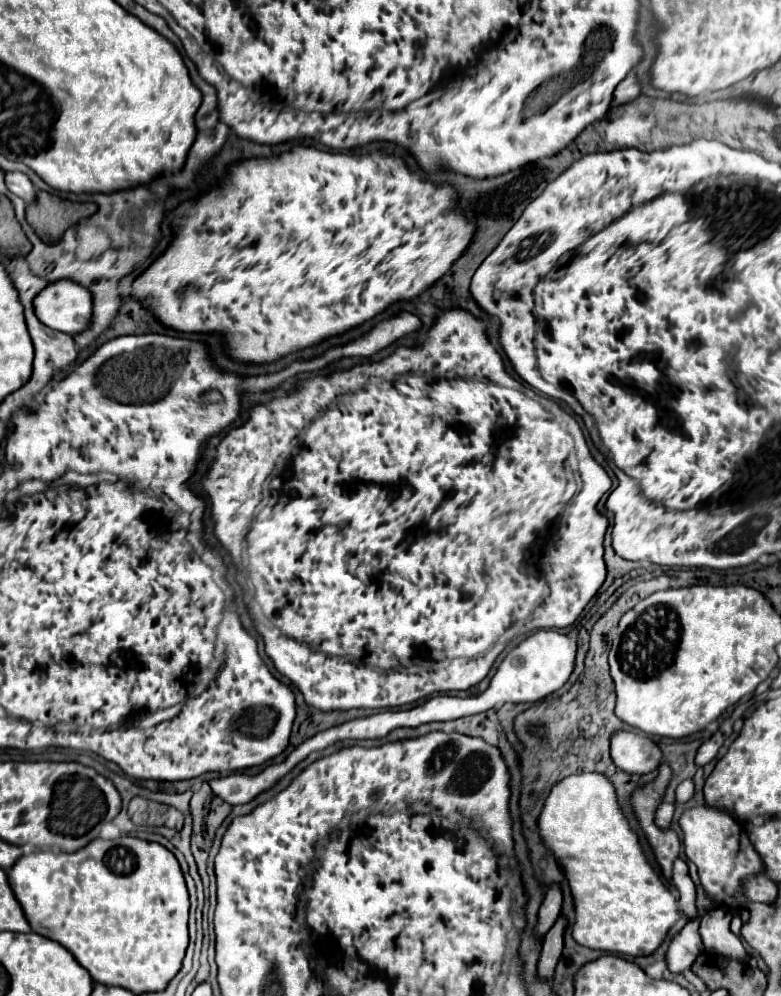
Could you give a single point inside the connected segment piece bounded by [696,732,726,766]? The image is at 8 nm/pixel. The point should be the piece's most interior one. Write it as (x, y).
(708, 750)

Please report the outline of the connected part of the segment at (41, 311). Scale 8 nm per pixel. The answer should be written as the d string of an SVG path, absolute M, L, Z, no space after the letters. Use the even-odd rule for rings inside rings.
M70 280L48 284L36 296L34 306L40 322L72 336L84 332L92 322L92 292Z

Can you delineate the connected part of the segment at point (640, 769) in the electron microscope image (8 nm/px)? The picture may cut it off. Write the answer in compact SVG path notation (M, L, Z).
M616 732L612 736L610 754L614 764L628 774L650 774L662 762L662 750L650 738L634 732Z

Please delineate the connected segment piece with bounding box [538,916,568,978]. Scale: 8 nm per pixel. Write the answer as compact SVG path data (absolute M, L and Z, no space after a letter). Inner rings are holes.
M558 916L552 930L548 930L548 934L544 936L544 946L542 946L542 954L540 954L540 962L538 962L538 974L542 978L552 978L552 974L554 974L554 968L556 968L562 948L564 948L566 924L568 924L566 916Z

